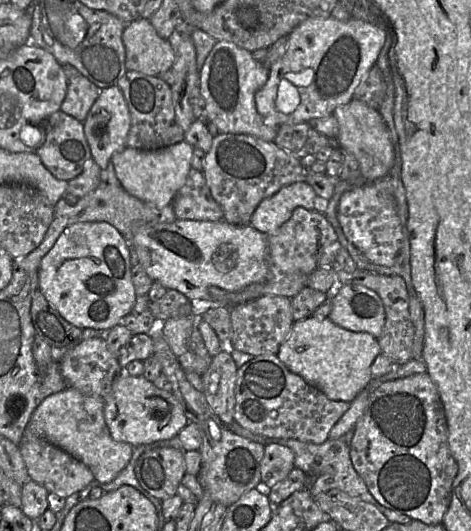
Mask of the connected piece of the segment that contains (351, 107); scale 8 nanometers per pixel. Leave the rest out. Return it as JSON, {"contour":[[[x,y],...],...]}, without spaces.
{"contour":[[[352,99],[338,106],[332,115],[339,124],[338,146],[357,159],[362,179],[366,183],[373,183],[388,175],[394,165],[395,152],[388,127],[379,111]]]}

